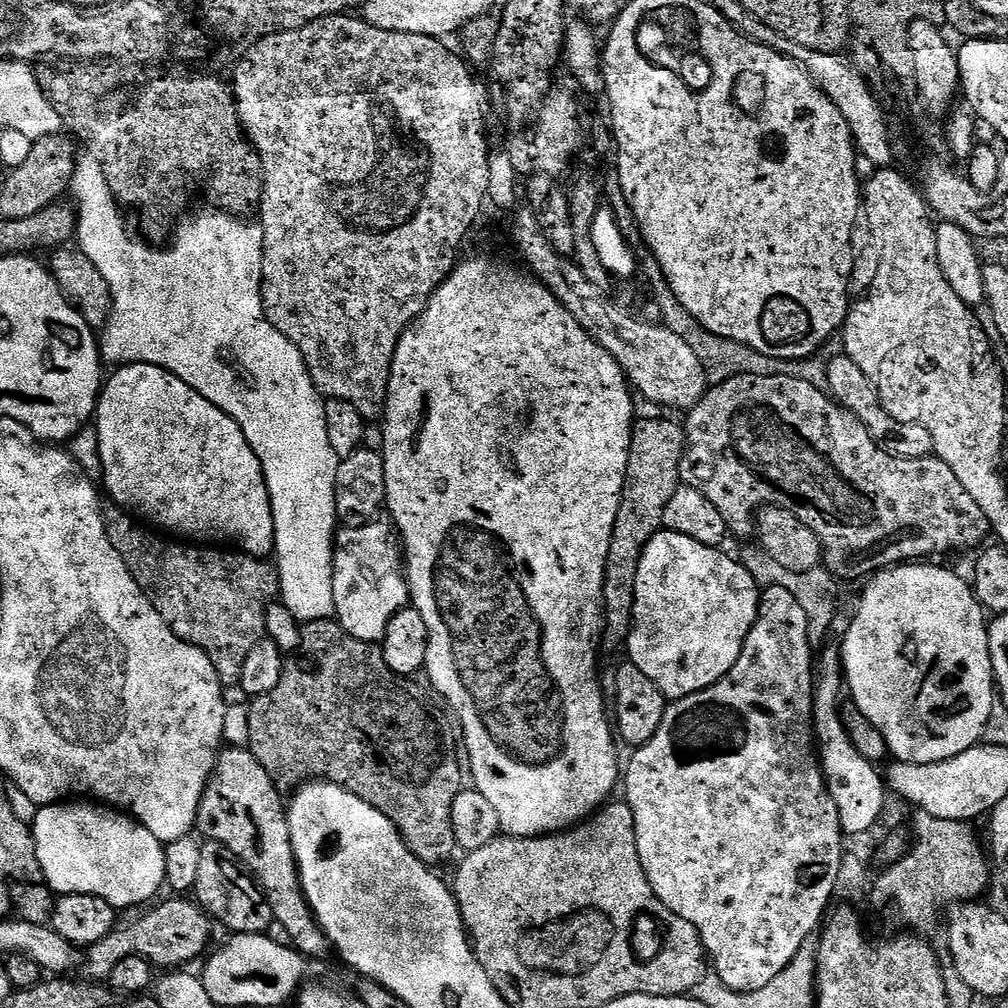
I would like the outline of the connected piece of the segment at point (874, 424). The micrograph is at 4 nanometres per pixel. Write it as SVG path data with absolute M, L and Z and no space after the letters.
M837 354L829 364L826 364L826 388L837 404L847 408L867 426L869 434L876 439L877 444L886 446L890 455L901 456L907 460L933 455L934 438L930 438L930 430L917 424L898 423L880 405L880 398L876 395L876 387L868 381L866 374L862 374L862 370L858 370L856 363L848 356Z

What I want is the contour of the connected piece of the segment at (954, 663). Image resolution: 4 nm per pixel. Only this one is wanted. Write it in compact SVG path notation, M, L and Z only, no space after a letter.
M905 562L895 565L891 568L885 568L873 575L871 579L867 581L868 584L864 588L864 593L860 596L860 605L856 608L856 617L848 624L848 633L844 636L844 644L842 643L842 663L844 666L844 678L846 681L847 691L850 693L851 703L858 706L858 710L862 710L862 714L866 714L866 718L870 718L870 722L874 722L874 726L878 726L878 730L882 734L882 738L886 738L888 743L888 751L897 761L906 764L929 764L930 762L942 762L946 758L954 758L958 754L962 754L966 750L976 747L981 743L984 731L986 730L986 724L990 719L990 710L994 704L994 700L998 696L998 689L996 686L996 677L992 674L992 655L990 654L990 642L988 641L988 629L986 627L986 609L980 604L980 599L976 597L973 585L968 584L959 576L956 572L951 572L948 568L939 568L938 565L932 564L936 562Z

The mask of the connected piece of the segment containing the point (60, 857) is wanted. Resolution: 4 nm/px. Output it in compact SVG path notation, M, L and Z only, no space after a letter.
M96 802L46 804L39 809L30 827L36 840L36 857L40 863L43 883L60 896L90 894L102 898L111 908L123 910L155 901L161 895L160 888L165 887L164 845L158 838L154 838L154 834L150 834L150 830L146 830L146 826L111 806L101 806Z

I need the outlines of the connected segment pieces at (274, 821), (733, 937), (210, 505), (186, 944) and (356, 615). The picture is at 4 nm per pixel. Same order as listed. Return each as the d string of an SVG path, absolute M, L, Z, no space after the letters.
M225 747L218 756L216 768L202 794L196 815L196 828L205 841L226 846L226 850L233 852L245 868L256 877L257 884L264 889L264 896L272 911L272 919L286 926L287 933L292 939L291 947L309 958L324 956L330 952L330 945L304 898L304 892L300 889L300 872L296 869L296 859L290 842L286 804L280 799L282 799L280 789L276 787L270 774L266 774L266 770L256 761L256 755L251 750Z
M770 586L770 587L769 587L769 588L765 588L765 589L763 589L763 591L761 591L761 593L760 593L760 612L759 612L759 614L758 614L758 615L757 615L757 616L756 616L756 625L755 625L755 626L754 626L754 627L753 627L753 628L752 628L752 629L751 629L751 630L750 630L750 634L749 634L749 635L748 635L748 637L747 637L747 638L746 638L746 642L745 642L745 643L744 643L744 645L743 645L743 646L742 646L742 654L741 654L741 655L740 655L740 657L739 657L739 658L738 658L738 662L734 662L734 666L733 666L733 667L732 667L732 668L731 668L731 669L730 669L730 671L729 671L729 672L727 672L727 674L726 674L726 675L724 675L724 677L723 677L723 678L721 678L721 680L720 680L720 681L718 681L718 682L717 682L717 683L716 683L716 684L715 684L715 685L714 685L714 686L710 686L710 687L709 687L709 688L707 688L707 689L706 689L706 690L702 690L702 691L701 691L701 692L699 692L699 693L698 693L698 694L690 694L690 695L689 695L689 696L687 696L687 697L686 697L686 698L682 698L682 699L681 699L681 700L673 700L673 701L671 701L671 703L669 703L669 704L668 704L668 705L667 705L667 707L665 707L665 710L664 710L664 717L663 717L663 718L662 718L662 726L658 726L658 730L657 730L657 731L656 731L656 733L655 733L655 734L654 734L654 738L650 738L650 742L646 742L646 743L645 743L645 744L644 744L644 745L642 745L642 747L640 747L640 748L638 748L638 749L635 749L635 751L633 751L633 752L632 752L632 753L631 753L631 754L632 754L632 755L633 755L633 756L632 756L632 761L630 761L630 762L629 762L629 764L628 764L628 768L627 768L627 764L626 764L626 771L625 771L625 772L624 772L624 773L623 773L623 776L622 776L622 792L623 792L623 788L624 788L624 792L625 792L625 794L626 794L626 795L628 795L628 796L625 796L625 797L626 797L626 803L628 803L628 805L629 805L629 806L630 806L630 810L631 810L631 811L632 811L632 813L633 813L633 814L634 814L634 826L635 826L635 827L636 827L636 841L637 841L637 842L638 842L638 858L639 858L639 859L640 859L640 861L641 861L641 862L642 862L642 866L643 866L643 867L644 867L644 869L645 869L645 870L646 870L646 878L647 878L647 879L648 879L648 881L649 881L649 882L650 882L650 886L651 886L651 887L652 887L652 889L653 889L653 890L654 890L654 894L655 894L655 895L656 895L656 896L657 896L657 898L659 898L659 899L660 899L660 900L661 900L661 901L662 901L662 902L663 902L663 904L665 904L665 906L667 906L667 908L669 908L669 910L670 910L670 911L671 911L671 912L672 912L672 913L674 913L674 914L675 914L675 916L681 916L681 918L682 918L682 919L683 919L683 920L685 920L685 921L686 921L686 922L690 922L690 926L694 926L694 927L695 927L695 928L696 928L696 929L698 929L698 931L700 931L700 941L702 941L702 943L703 943L703 944L704 944L704 950L705 950L705 953L707 953L707 955L708 955L708 956L709 956L709 957L710 957L710 964L711 964L711 967L712 967L712 964L713 964L713 966L714 966L714 967L716 967L716 972L717 972L717 974L718 974L718 975L720 975L720 980L721 980L721 982L722 982L722 983L724 983L724 984L725 984L725 986L726 986L726 987L728 987L728 990L731 990L731 991L732 991L732 992L733 992L733 993L744 993L744 992L752 992L752 991L756 991L756 990L761 990L761 988L762 988L762 987L764 987L764 986L766 986L766 984L767 984L767 983L768 983L768 982L772 982L772 980L774 980L774 978L776 978L776 977L778 977L778 974L782 974L782 972L783 972L783 971L784 971L784 970L786 970L786 968L787 968L787 966L788 966L788 963L790 963L790 961L791 961L791 959L792 959L792 958L794 958L794 956L795 956L795 954L797 954L797 952L798 952L798 950L799 950L799 948L800 948L800 947L801 947L801 946L802 946L802 945L803 945L803 944L804 944L804 943L806 943L806 942L808 942L808 941L809 941L809 940L810 940L810 937L811 937L811 936L812 936L812 934L811 934L811 932L812 932L812 931L814 931L814 930L815 930L815 928L816 928L816 927L817 927L817 929L819 929L819 928L820 928L820 927L821 927L821 924L822 924L822 921L823 921L823 920L824 920L824 919L825 919L825 916L826 916L826 913L827 913L827 912L828 912L828 911L829 911L829 908L828 908L828 903L830 903L830 902L831 902L831 903L833 903L833 900L834 900L834 897L835 897L835 882L836 882L836 881L837 881L837 877L838 877L838 868L839 868L839 860L840 860L840 859L841 859L841 858L842 858L842 856L843 856L843 842L844 842L844 837L845 837L845 833L844 833L844 832L843 832L843 831L842 831L842 829L841 829L841 826L840 826L840 819L839 819L839 818L838 818L838 806L834 806L834 798L833 798L833 797L832 797L832 795L831 795L831 794L830 794L830 790L829 790L829 789L828 789L828 784L827 784L827 782L826 782L826 781L825 781L825 780L824 780L824 770L823 770L823 768L821 768L821 767L820 767L820 757L819 757L819 755L818 755L818 749L817 749L817 747L816 747L816 737L815 737L815 735L814 735L814 729L813 729L813 726L812 726L812 693L813 693L813 691L814 691L814 652L813 652L813 651L812 651L812 649L811 649L811 648L810 648L810 638L808 638L808 637L807 637L807 632L808 632L808 624L807 624L807 614L806 614L806 610L805 610L805 609L804 609L804 607L803 607L803 606L802 606L802 604L801 604L801 603L799 603L799 602L798 602L798 599L797 599L797 598L795 598L795 597L794 597L794 596L793 596L793 595L792 595L792 594L790 594L790 592L789 592L789 591L788 591L788 590L786 590L786 588L784 588L784 586Z
M126 364L117 367L113 372L116 373L109 380L107 377L103 381L100 398L96 401L94 417L94 427L98 434L100 457L104 467L102 481L104 480L105 489L103 488L103 491L106 496L106 491L108 491L108 496L112 499L109 501L115 507L122 508L133 517L139 518L145 525L151 526L169 537L179 538L184 542L195 542L200 546L224 546L227 545L224 543L229 540L232 543L229 545L242 550L248 556L267 557L276 546L270 490L266 486L266 478L262 474L262 462L258 462L258 454L254 454L250 442L246 442L246 434L242 434L242 426L238 426L238 422L234 422L234 418L230 418L230 414L218 410L218 406L214 406L214 402L202 398L202 394L198 394L198 390L186 386L186 382L182 382L182 378L178 378L158 366L153 364Z
M161 899L152 906L157 908L149 907L149 912L141 920L134 921L129 928L113 930L106 938L91 945L87 949L88 961L84 964L85 970L89 972L87 975L96 982L107 981L110 970L114 970L114 966L118 966L118 962L122 962L122 958L127 956L141 956L157 969L162 968L161 970L176 970L191 960L199 959L210 938L211 919L191 899L172 899L176 900Z
M380 518L344 526L336 533L334 566L335 619L354 638L369 642L383 641L390 618L401 608L409 607L408 581L391 565L387 546L388 528Z

